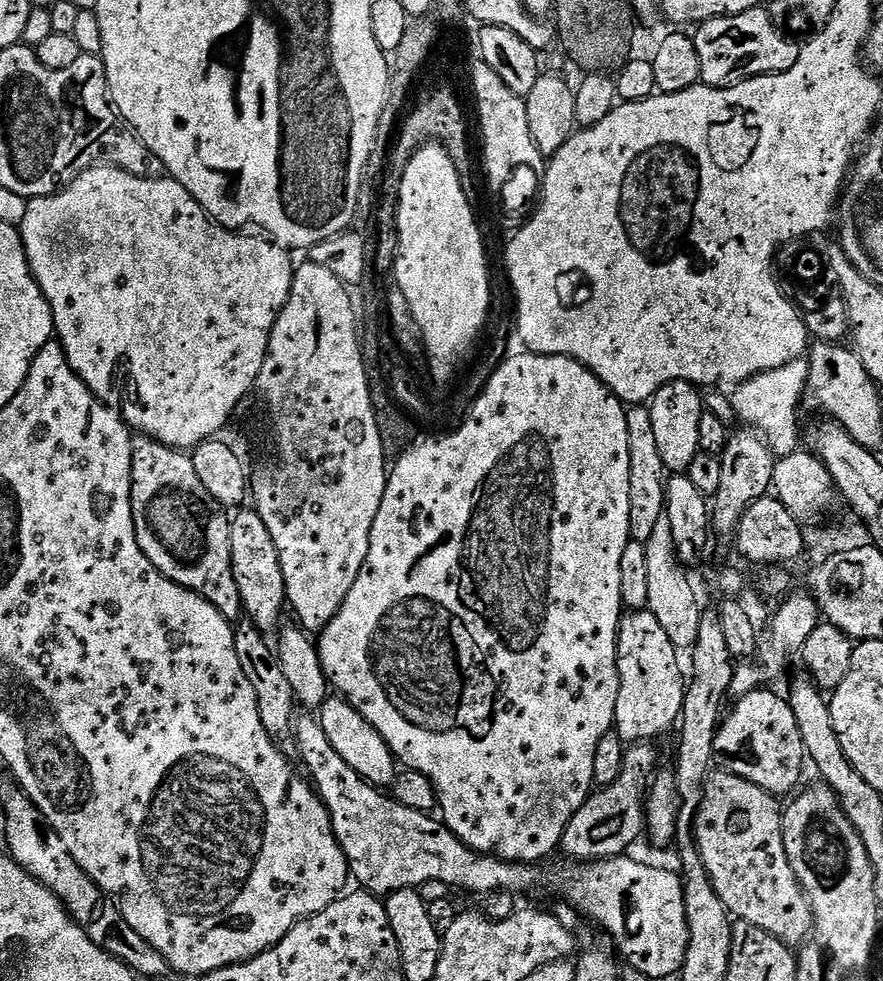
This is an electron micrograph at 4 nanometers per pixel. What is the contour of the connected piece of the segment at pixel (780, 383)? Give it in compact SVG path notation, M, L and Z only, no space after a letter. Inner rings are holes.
M805 357L780 366L777 370L764 371L733 389L731 399L737 419L759 432L775 457L792 455L800 446L801 429L798 430L798 408L806 391L809 364Z

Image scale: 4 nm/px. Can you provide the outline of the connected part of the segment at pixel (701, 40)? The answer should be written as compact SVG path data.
M767 7L705 20L694 33L701 63L700 80L712 88L726 88L729 84L741 84L752 76L776 76L790 70L794 62L798 62L801 45L787 40L776 28L779 28L777 21L772 19Z

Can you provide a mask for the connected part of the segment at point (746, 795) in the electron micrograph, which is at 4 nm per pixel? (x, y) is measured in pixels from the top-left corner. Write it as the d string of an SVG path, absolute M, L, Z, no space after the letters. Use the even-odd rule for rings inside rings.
M716 770L704 783L700 809L694 821L694 839L702 862L710 874L710 882L722 898L729 913L737 921L758 926L774 938L789 946L800 946L813 931L812 907L804 895L802 886L786 858L784 833L782 831L782 804L775 795L760 789L754 782L738 777L725 770Z

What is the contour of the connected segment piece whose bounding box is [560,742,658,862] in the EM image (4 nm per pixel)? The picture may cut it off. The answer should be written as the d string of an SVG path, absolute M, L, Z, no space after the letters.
M636 742L624 753L624 765L614 782L597 787L587 802L570 818L560 848L565 857L576 862L590 860L609 860L611 856L622 856L639 836L646 832L644 806L648 799L648 790L657 775L656 752L651 743Z

